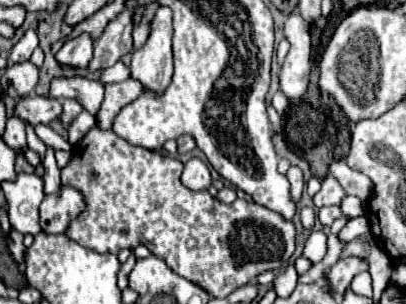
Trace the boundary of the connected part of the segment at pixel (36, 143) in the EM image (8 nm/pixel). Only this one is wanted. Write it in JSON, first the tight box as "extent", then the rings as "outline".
{"extent":[27,124,45,158],"outline":[[[27,124],[27,146],[33,150],[33,152],[37,152],[41,158],[45,156],[45,144],[35,136],[35,132],[33,132],[33,126],[31,124]]]}

